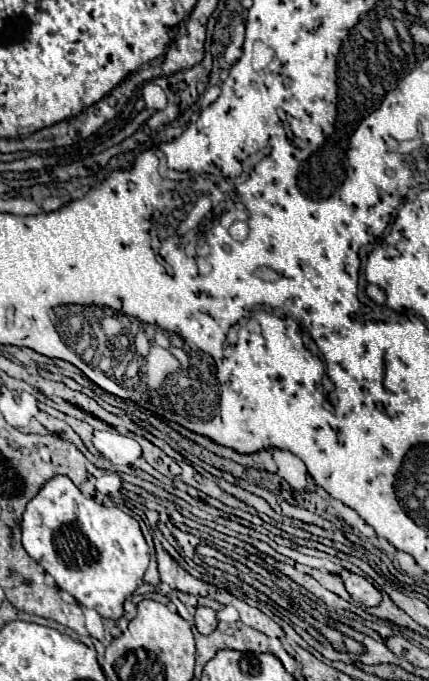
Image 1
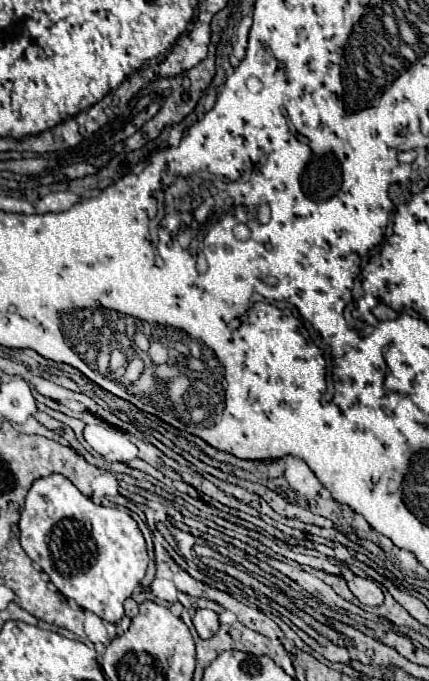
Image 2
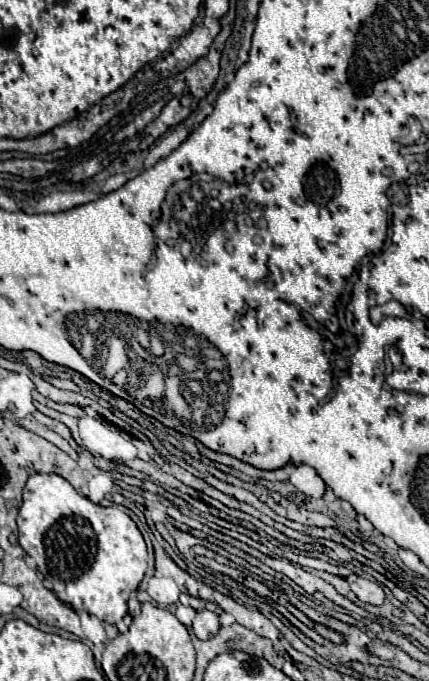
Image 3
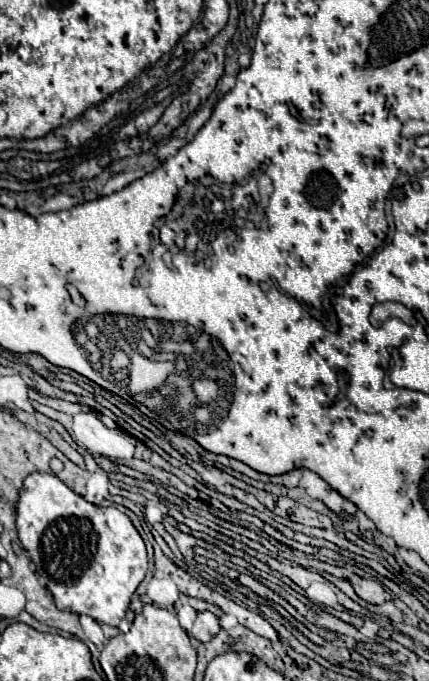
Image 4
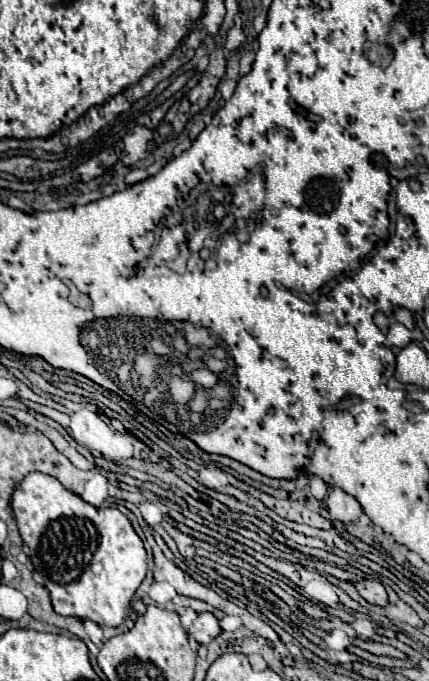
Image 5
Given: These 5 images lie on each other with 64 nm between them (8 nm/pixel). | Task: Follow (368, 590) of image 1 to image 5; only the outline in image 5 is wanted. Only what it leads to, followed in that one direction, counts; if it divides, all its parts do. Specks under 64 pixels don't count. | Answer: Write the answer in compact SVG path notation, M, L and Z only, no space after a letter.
M356 578L354 586L366 602L376 604L376 606L388 604L388 594L386 594L386 588L380 584L380 580L376 580L376 578L368 578L368 580L366 578Z

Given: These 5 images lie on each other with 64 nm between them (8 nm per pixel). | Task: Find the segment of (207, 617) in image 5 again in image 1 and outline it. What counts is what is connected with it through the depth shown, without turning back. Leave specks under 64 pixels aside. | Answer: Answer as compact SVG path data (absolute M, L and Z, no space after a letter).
M198 606L194 612L194 626L200 634L208 634L212 632L212 628L216 628L218 620L216 620L216 612L212 608L202 608Z

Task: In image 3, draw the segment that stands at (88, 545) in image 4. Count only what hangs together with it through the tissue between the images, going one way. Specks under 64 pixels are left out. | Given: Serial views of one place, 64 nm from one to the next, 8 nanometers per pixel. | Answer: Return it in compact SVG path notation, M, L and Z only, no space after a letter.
M36 474L36 476L30 476L30 480L26 482L24 500L22 500L20 514L18 514L18 540L20 540L20 546L24 548L24 552L34 558L34 562L38 564L38 570L44 574L46 582L52 584L52 590L58 594L58 598L60 598L62 602L66 602L66 604L70 604L70 606L74 606L74 608L78 608L78 610L84 610L84 612L88 612L88 614L94 614L94 616L98 616L102 622L108 622L108 624L118 624L118 622L124 618L124 614L128 612L126 602L128 602L130 594L136 592L136 588L138 588L138 584L142 582L144 572L146 572L146 544L144 544L144 538L142 538L138 526L134 524L134 520L132 520L126 512L122 512L118 506L104 508L104 506L98 506L98 504L90 502L86 496L82 496L80 492L76 492L74 486L72 486L68 480L64 480L64 478L58 476L58 474Z

